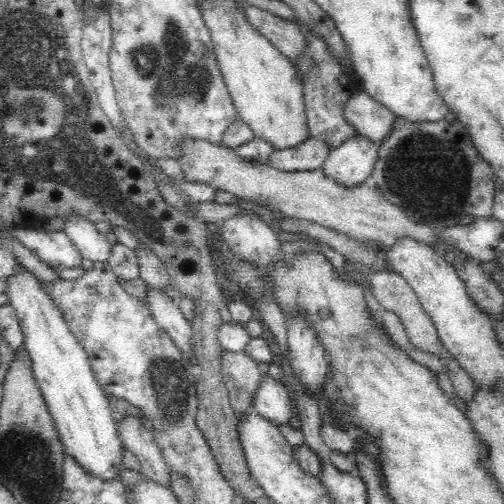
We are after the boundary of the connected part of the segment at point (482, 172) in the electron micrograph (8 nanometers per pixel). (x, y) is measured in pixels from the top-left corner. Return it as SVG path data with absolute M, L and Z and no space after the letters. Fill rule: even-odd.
M394 116L394 126L390 136L377 146L378 158L372 170L372 178L384 196L401 208L412 222L426 224L434 230L445 226L460 225L464 216L492 217L494 194L499 183L492 167L479 155L471 142L470 135L458 120L446 122L410 122Z

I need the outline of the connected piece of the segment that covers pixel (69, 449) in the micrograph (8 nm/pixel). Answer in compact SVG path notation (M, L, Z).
M22 267L5 282L9 304L18 315L23 346L29 354L36 385L53 416L65 452L104 481L117 477L123 468L123 442L116 434L116 420L111 415L108 395L98 385L84 347L68 329L63 313L38 276Z

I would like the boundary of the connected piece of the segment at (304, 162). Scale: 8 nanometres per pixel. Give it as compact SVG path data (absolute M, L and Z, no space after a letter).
M311 136L294 146L275 150L268 155L267 164L282 172L296 172L321 168L329 153L329 146Z

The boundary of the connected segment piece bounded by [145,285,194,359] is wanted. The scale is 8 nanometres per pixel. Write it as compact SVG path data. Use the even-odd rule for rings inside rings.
M148 285L145 286L145 291L148 293L146 301L153 320L172 337L172 341L176 343L186 359L194 356L191 324L179 310L177 301L169 298L160 289Z

